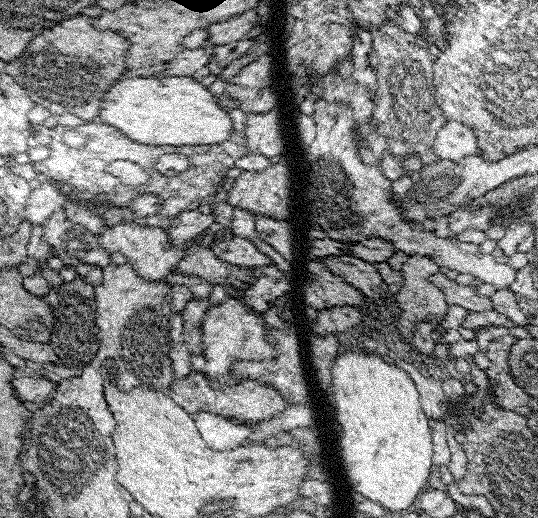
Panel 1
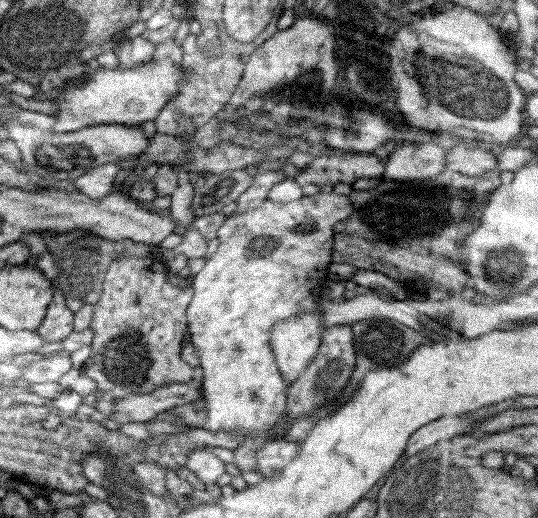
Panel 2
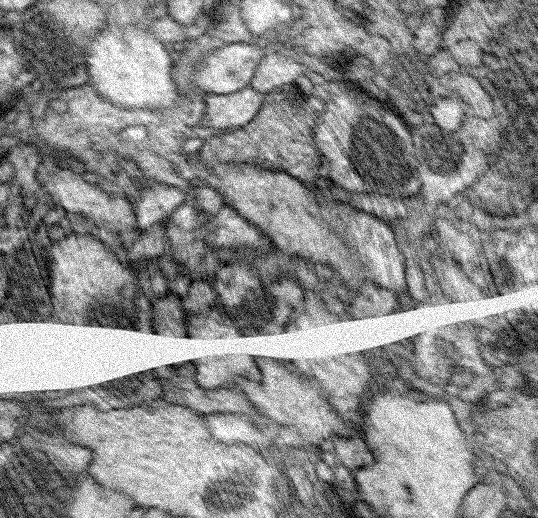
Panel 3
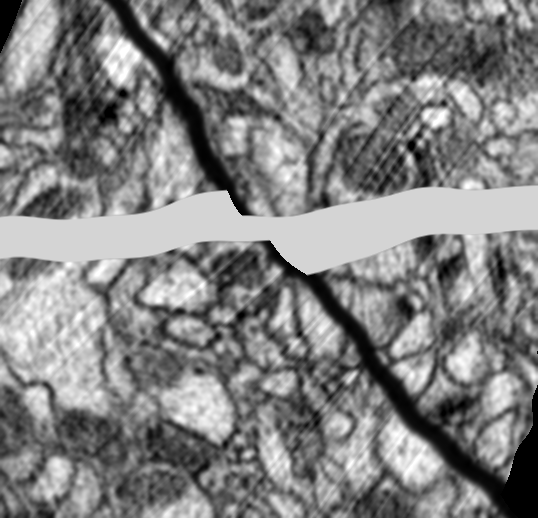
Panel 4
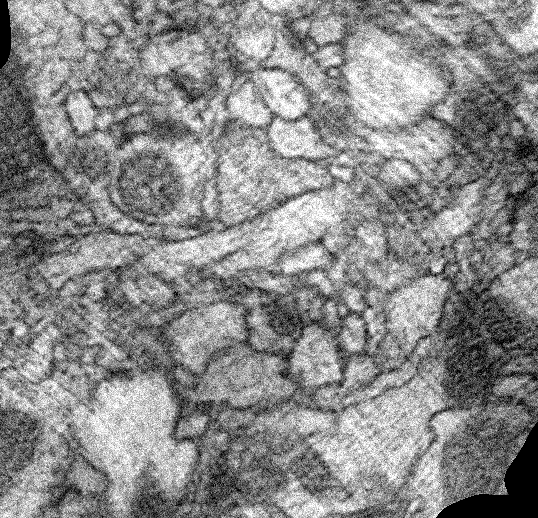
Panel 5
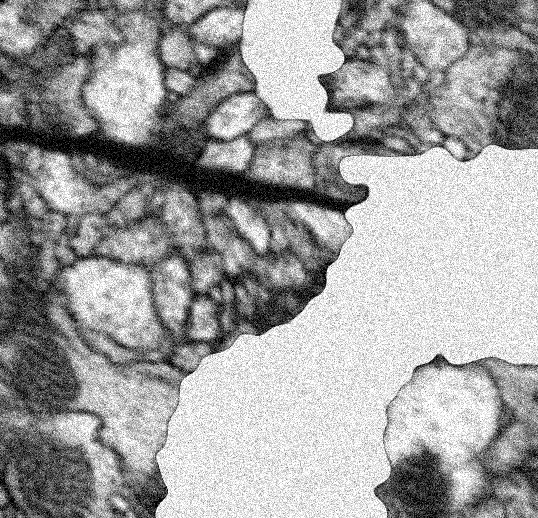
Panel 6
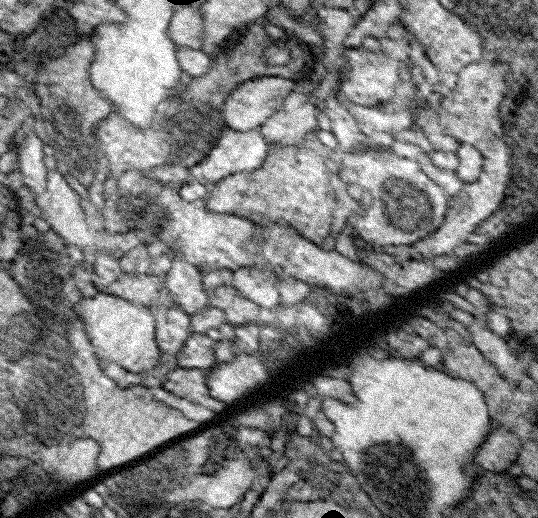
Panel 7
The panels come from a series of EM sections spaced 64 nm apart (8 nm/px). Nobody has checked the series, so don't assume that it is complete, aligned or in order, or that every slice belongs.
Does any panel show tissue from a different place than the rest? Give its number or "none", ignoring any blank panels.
2

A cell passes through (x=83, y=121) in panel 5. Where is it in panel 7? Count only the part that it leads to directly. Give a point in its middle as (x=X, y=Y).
(x=471, y=161)

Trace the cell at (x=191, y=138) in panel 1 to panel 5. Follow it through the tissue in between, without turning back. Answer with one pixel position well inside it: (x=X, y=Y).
(x=390, y=79)

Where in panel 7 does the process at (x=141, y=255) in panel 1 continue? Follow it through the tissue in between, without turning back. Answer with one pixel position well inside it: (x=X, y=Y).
(x=59, y=207)

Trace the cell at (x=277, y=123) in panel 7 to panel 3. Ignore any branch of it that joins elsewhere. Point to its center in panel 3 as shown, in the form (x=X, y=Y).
(x=274, y=71)

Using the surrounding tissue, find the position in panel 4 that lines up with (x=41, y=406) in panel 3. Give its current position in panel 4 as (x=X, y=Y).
(x=106, y=438)

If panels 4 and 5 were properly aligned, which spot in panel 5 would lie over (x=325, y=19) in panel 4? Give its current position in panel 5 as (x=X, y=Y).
(x=2, y=245)

